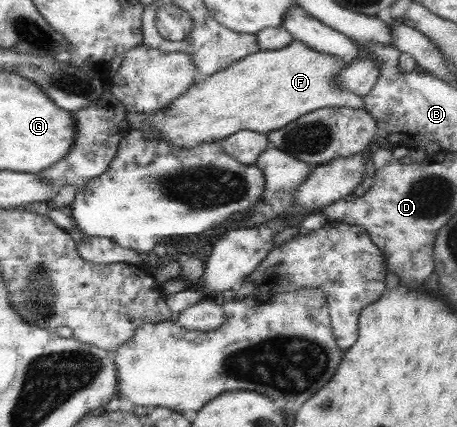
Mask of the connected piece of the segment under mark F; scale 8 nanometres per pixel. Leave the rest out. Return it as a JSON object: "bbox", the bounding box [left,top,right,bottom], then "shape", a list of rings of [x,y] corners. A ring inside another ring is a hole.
{"bbox":[126,40,364,150],"shape":[[[293,40],[278,50],[259,50],[195,82],[160,112],[127,112],[126,119],[130,129],[156,131],[171,148],[189,150],[200,143],[221,141],[239,130],[269,133],[318,109],[346,106],[364,111],[363,97],[336,87],[344,65],[334,55],[318,53],[303,42]]]}

